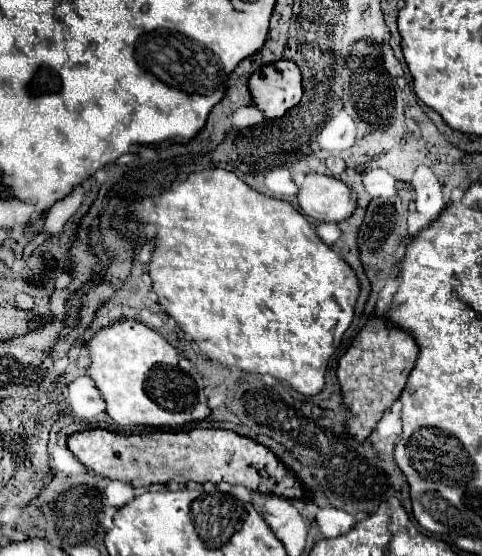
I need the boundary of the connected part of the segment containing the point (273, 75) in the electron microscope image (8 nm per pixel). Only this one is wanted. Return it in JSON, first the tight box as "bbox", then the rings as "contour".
{"bbox":[248,61,302,117],"contour":[[[274,61],[262,65],[250,75],[248,89],[254,107],[260,109],[264,117],[282,117],[302,97],[300,67],[292,61]]]}

